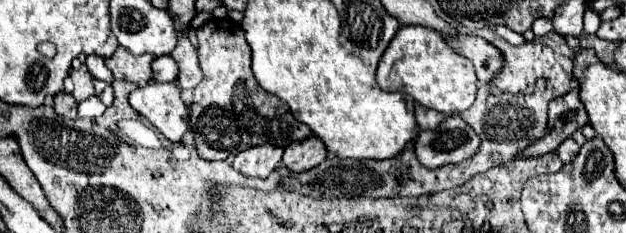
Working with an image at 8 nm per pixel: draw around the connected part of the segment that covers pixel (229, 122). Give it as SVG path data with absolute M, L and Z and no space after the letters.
M211 19L195 29L195 33L199 39L203 81L193 93L191 127L199 157L207 161L221 161L259 143L287 147L293 141L303 141L313 135L307 125L295 121L289 107L279 97L259 87L251 71L251 47L245 41L239 23L231 19Z

